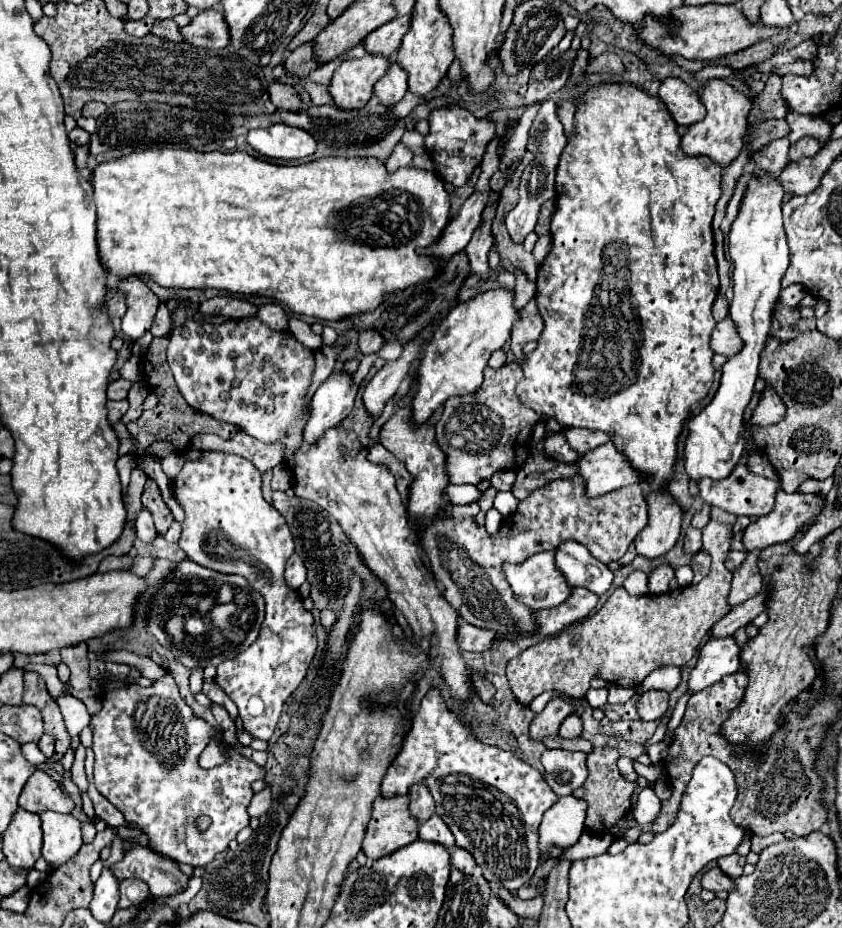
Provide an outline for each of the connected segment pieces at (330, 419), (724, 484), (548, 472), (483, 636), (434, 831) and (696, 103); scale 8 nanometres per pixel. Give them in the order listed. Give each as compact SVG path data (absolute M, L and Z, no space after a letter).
M334 372L314 394L310 404L310 418L304 426L300 450L310 450L324 430L338 426L344 420L352 406L358 386L352 384L352 376L344 372Z
M744 460L724 480L702 478L698 482L698 494L700 494L704 504L722 508L722 510L726 510L730 514L736 514L736 516L748 516L750 514L750 518L760 518L760 516L764 516L772 510L776 490L778 490L778 480L768 480L768 478L760 478L758 474L752 474Z
M534 446L530 458L526 460L526 466L522 466L520 472L516 472L516 482L512 486L512 494L518 500L524 500L536 488L542 488L552 480L568 478L574 474L576 474L576 468L572 464L550 460L542 452L538 452Z
M462 624L458 628L458 644L468 652L484 652L486 648L490 648L494 638L496 634L492 634L492 630L480 630L472 624Z
M436 814L420 826L418 838L420 840L428 840L428 842L440 842L440 844L444 844L448 848L454 846L454 834L444 824L444 820L440 816L436 816Z
M670 76L662 80L658 94L678 124L690 126L702 120L706 114L704 104L700 102L700 94L680 78Z

